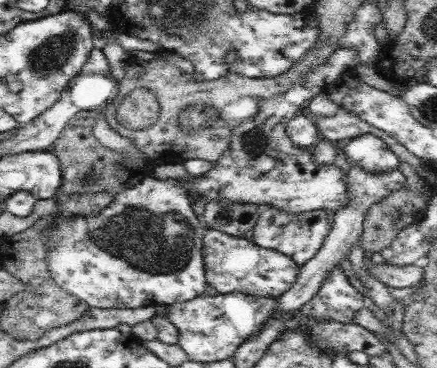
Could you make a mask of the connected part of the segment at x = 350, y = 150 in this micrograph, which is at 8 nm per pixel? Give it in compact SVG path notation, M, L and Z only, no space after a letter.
M373 134L352 138L340 149L340 153L349 164L358 164L365 172L389 174L399 169L398 156L384 140Z

